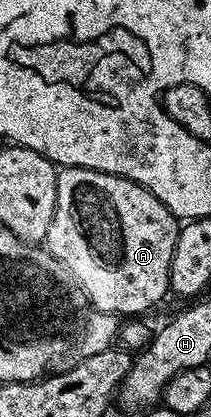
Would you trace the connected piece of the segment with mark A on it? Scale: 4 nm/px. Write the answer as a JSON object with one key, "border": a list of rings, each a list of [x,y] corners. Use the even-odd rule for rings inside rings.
{"border":[[[63,167],[57,173],[57,203],[55,204],[53,223],[47,232],[45,248],[79,280],[80,287],[87,292],[88,299],[86,300],[94,308],[99,309],[101,312],[116,315],[143,315],[146,309],[153,308],[163,296],[168,296],[169,267],[173,263],[173,247],[177,247],[177,235],[179,234],[180,224],[180,218],[171,214],[169,207],[165,207],[165,203],[161,203],[161,199],[157,199],[157,195],[153,195],[148,189],[133,183],[129,179],[119,177],[118,175],[109,175],[101,171],[93,171],[92,169],[68,169]]]}

